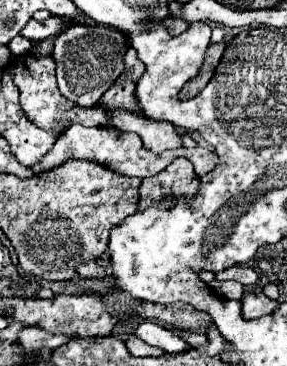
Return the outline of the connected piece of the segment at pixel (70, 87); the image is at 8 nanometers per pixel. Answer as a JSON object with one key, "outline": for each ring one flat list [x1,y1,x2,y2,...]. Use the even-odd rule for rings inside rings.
{"outline":[[69,26,69,30,61,32,55,38,53,60,57,64,57,82,61,94,79,104,79,106,95,106,101,96,113,86,113,82,123,74,125,62,123,56,129,48,129,38,109,26]]}

